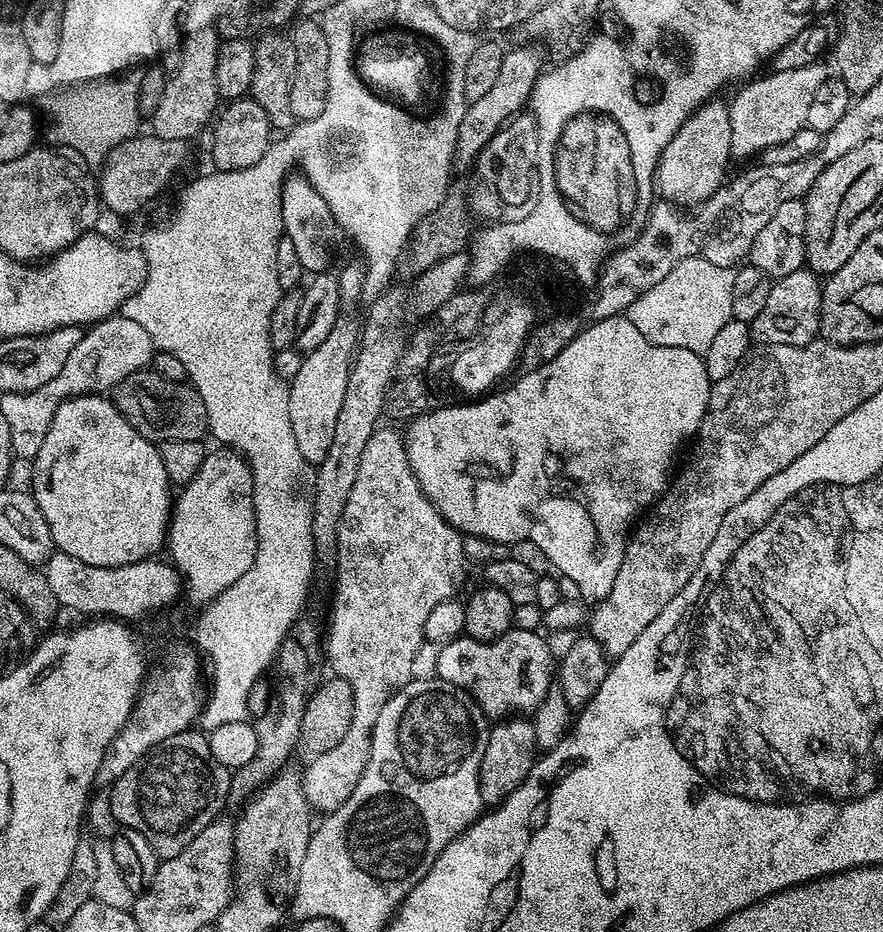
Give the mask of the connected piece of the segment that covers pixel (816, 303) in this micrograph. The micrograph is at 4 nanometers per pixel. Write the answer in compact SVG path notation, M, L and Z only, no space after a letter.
M804 266L794 274L786 274L786 278L775 281L770 290L770 298L766 298L766 306L762 306L762 314L758 314L758 318L752 320L750 325L751 339L757 345L806 346L812 343L820 336L820 311L822 310L823 293L821 277Z

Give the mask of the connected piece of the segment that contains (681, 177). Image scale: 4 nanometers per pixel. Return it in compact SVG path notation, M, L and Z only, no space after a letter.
M709 99L690 113L660 156L656 188L665 201L675 206L697 206L725 181L726 162L731 157L730 120L727 103L719 100Z

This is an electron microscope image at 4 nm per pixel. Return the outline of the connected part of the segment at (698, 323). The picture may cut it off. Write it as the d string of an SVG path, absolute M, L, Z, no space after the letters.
M700 256L678 262L670 274L645 293L637 295L626 315L642 338L654 346L670 346L704 354L717 337L719 330L732 319L734 278L736 272L726 266L714 266Z

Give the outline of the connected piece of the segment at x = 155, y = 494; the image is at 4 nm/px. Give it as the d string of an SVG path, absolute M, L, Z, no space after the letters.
M107 395L63 400L32 465L36 485L30 491L59 551L89 566L110 568L149 559L163 549L172 493L160 449L137 434Z

